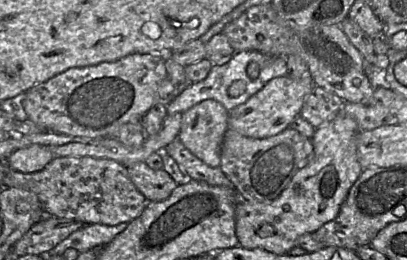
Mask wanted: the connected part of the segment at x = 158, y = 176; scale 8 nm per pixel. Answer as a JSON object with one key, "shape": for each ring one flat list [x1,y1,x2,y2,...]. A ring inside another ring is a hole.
{"shape":[[145,162,125,167,133,184,149,202,167,199,178,185,163,169,154,170]]}

